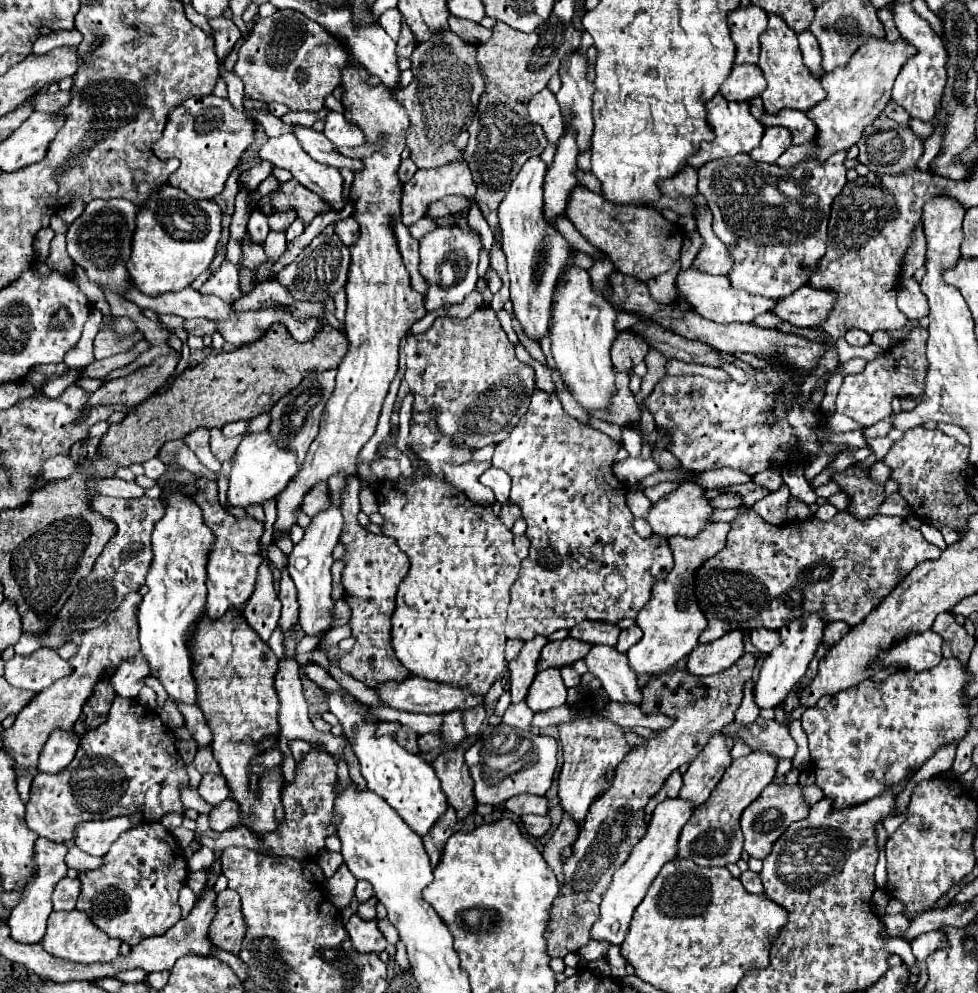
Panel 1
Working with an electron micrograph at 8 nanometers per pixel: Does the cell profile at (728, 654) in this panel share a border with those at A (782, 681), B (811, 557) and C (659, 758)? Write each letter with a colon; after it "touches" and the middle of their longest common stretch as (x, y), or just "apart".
A: apart
B: touches (721, 636)
C: touches (716, 672)

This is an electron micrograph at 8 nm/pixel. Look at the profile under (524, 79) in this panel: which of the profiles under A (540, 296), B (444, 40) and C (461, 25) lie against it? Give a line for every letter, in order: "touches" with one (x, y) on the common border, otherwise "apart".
A: touches (509, 189)
B: touches (484, 87)
C: touches (486, 40)

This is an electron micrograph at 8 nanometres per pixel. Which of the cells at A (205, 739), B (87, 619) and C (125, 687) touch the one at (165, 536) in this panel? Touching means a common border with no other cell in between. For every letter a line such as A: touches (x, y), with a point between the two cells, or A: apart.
A: touches (187, 703)
B: touches (150, 542)
C: touches (146, 661)

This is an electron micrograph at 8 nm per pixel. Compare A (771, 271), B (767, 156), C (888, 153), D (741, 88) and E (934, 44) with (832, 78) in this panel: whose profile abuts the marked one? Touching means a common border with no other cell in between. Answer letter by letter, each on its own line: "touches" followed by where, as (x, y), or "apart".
A: touches (809, 160)
B: touches (781, 153)
C: touches (868, 125)
D: apart
E: touches (904, 64)

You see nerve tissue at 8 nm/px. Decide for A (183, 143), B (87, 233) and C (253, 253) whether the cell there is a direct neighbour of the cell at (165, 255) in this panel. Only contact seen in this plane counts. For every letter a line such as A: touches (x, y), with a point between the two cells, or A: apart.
A: touches (189, 194)
B: touches (130, 248)
C: apart

